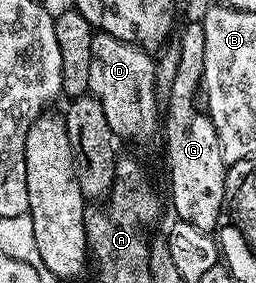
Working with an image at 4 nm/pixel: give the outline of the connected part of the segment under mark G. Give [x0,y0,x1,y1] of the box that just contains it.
[165,40,229,233]

